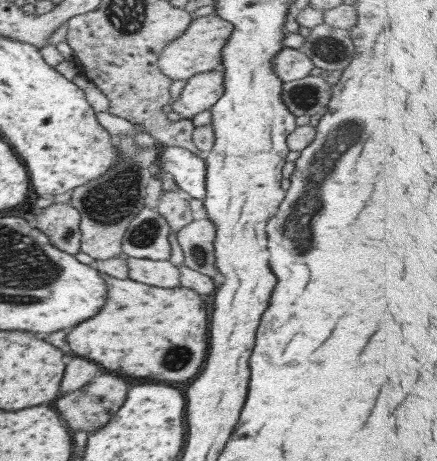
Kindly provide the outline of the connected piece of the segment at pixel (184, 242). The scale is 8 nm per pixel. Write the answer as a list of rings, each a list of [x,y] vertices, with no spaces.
[[[209,219],[193,220],[177,232],[178,243],[183,250],[188,268],[213,277],[215,267],[215,230],[214,223]]]

